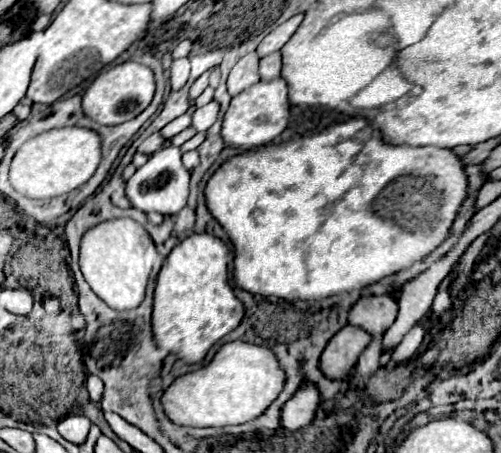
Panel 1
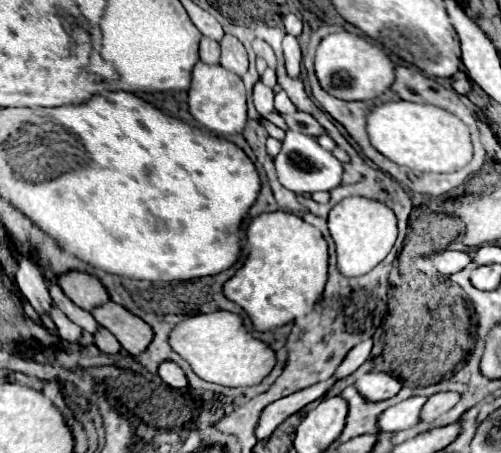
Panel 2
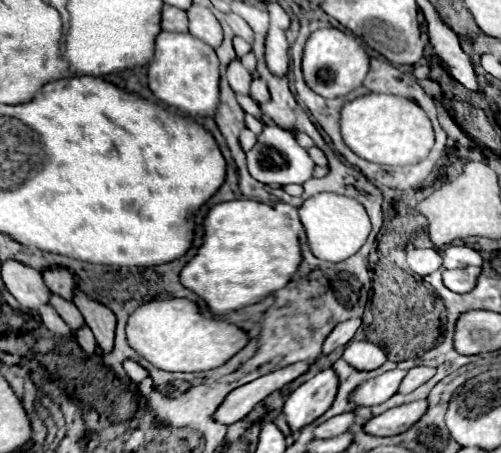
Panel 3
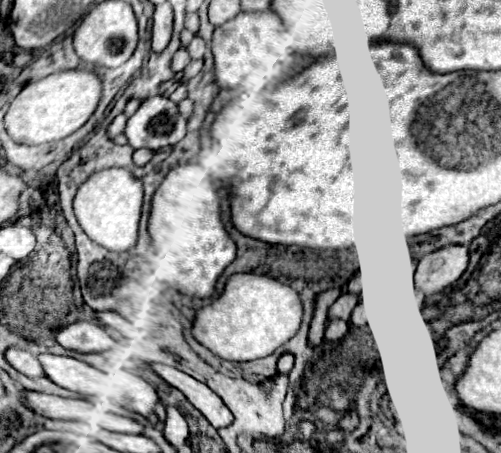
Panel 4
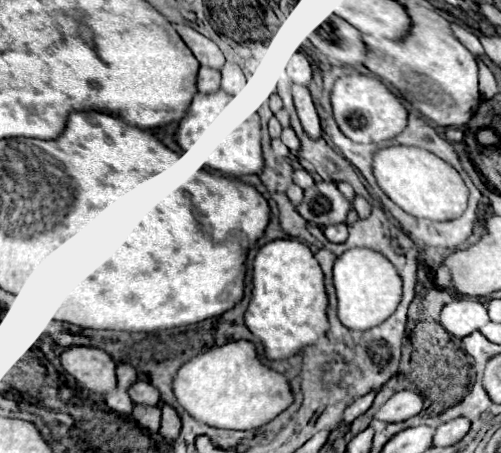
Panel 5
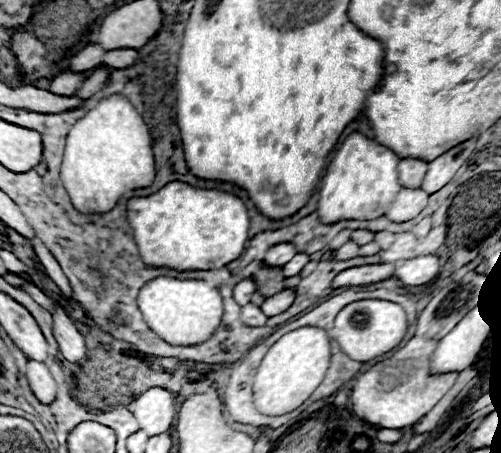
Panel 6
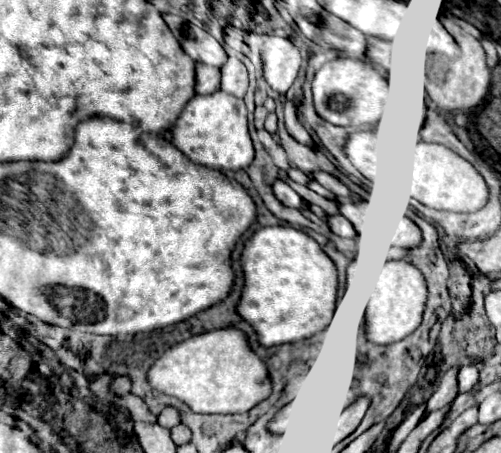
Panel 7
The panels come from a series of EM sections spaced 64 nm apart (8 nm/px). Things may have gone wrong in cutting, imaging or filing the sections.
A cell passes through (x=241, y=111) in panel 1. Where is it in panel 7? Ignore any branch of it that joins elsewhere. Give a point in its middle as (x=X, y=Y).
(x=218, y=131)

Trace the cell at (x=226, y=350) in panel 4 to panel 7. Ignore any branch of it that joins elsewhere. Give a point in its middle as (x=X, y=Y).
(x=214, y=373)

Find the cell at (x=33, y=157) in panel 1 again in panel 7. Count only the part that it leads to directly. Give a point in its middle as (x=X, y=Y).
(x=430, y=173)

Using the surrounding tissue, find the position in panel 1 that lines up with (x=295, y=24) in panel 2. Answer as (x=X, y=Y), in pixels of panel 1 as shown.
(x=184, y=52)

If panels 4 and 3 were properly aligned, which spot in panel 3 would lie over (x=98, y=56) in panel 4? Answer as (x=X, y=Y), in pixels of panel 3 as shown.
(x=339, y=86)

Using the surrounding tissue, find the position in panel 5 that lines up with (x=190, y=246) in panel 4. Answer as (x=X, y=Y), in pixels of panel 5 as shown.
(x=281, y=310)

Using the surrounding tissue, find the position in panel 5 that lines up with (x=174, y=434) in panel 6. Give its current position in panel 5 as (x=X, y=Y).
(x=484, y=295)

